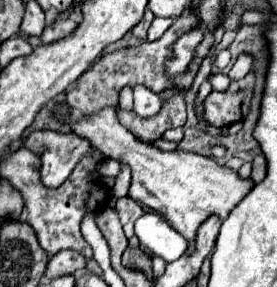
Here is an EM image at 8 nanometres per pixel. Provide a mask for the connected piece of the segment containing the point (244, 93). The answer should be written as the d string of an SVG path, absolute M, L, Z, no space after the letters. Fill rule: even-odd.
M248 72L242 80L234 80L228 86L228 90L224 92L214 90L204 104L206 120L214 126L228 126L246 120L250 112L250 100L254 94L254 82L256 74Z

